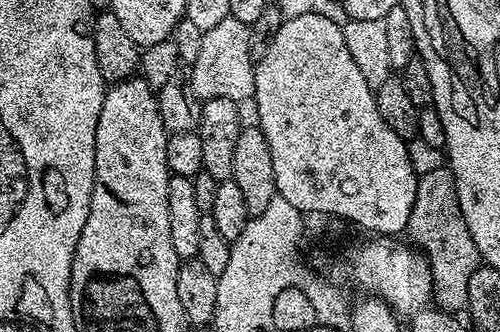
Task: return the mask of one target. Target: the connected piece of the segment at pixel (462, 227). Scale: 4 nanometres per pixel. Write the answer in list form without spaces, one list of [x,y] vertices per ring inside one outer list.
[[[443,168],[419,177],[412,216],[408,220],[405,233],[410,234],[409,241],[426,255],[433,286],[433,305],[447,312],[465,311],[468,276],[472,276],[472,272],[478,269],[480,255],[472,240],[472,232],[468,232],[468,224],[464,224],[464,212],[460,212],[454,174],[450,169]]]

